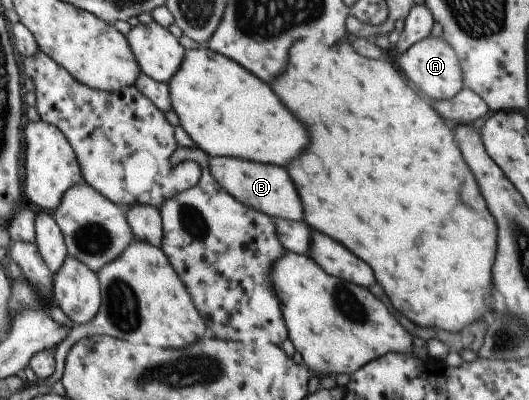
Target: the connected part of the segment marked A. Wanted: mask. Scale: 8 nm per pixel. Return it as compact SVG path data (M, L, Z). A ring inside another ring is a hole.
M429 35L417 41L400 54L397 62L401 74L405 74L407 80L411 80L421 92L421 96L427 98L429 102L453 98L457 92L465 88L458 56L441 37Z

